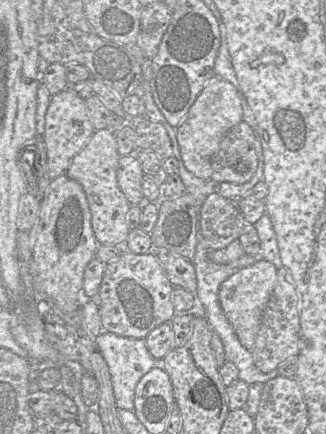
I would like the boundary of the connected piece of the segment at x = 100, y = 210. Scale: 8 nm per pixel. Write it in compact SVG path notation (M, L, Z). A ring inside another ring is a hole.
M108 129L95 130L86 146L73 158L65 175L83 188L91 214L91 225L97 243L123 247L130 232L126 215L131 204L119 188L117 170L120 155L115 135Z

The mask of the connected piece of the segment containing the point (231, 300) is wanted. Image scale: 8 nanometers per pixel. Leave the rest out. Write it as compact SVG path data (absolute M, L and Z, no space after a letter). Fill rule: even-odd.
M260 259L231 275L219 288L218 300L221 309L239 341L249 351L254 346L263 311L275 286L277 270L270 262Z

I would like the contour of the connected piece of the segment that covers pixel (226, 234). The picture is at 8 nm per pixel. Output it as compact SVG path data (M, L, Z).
M218 192L206 197L200 210L199 235L204 248L218 250L238 240L248 223L237 202Z

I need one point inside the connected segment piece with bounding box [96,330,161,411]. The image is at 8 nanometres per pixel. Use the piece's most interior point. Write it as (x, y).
(128, 359)

